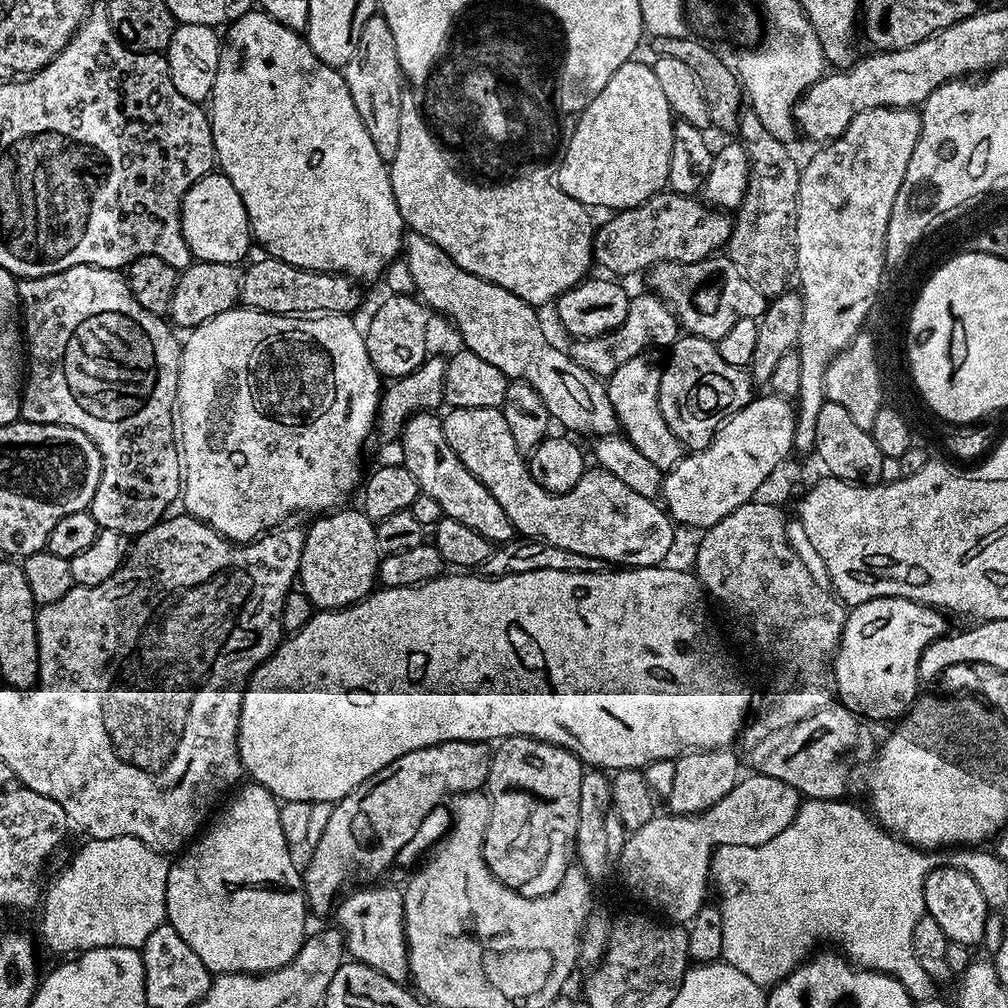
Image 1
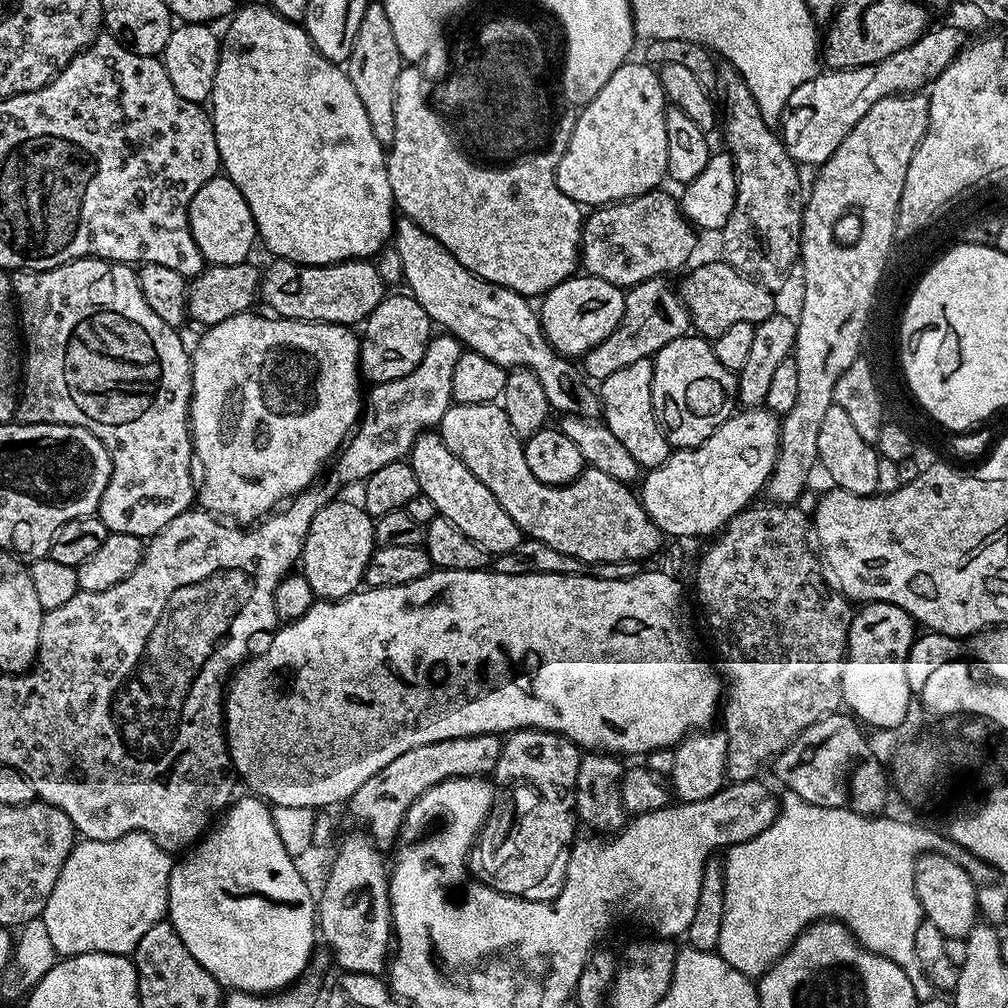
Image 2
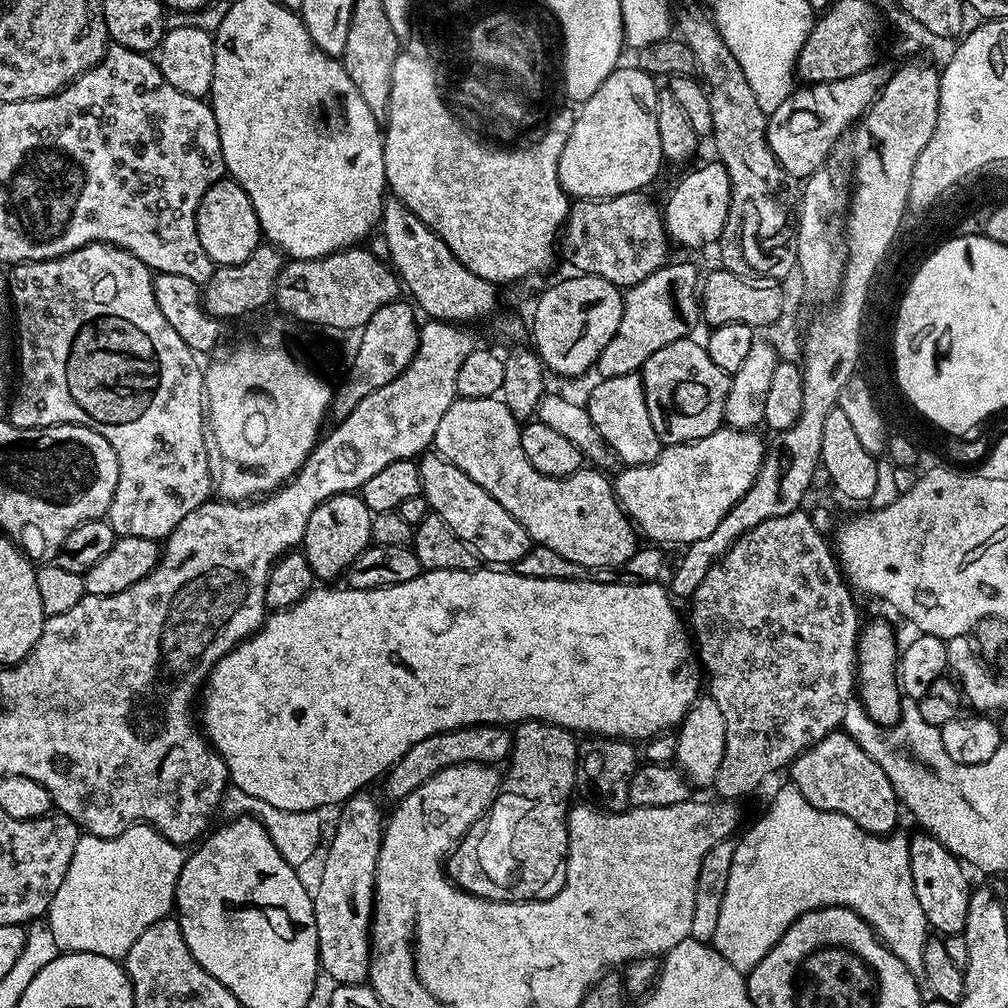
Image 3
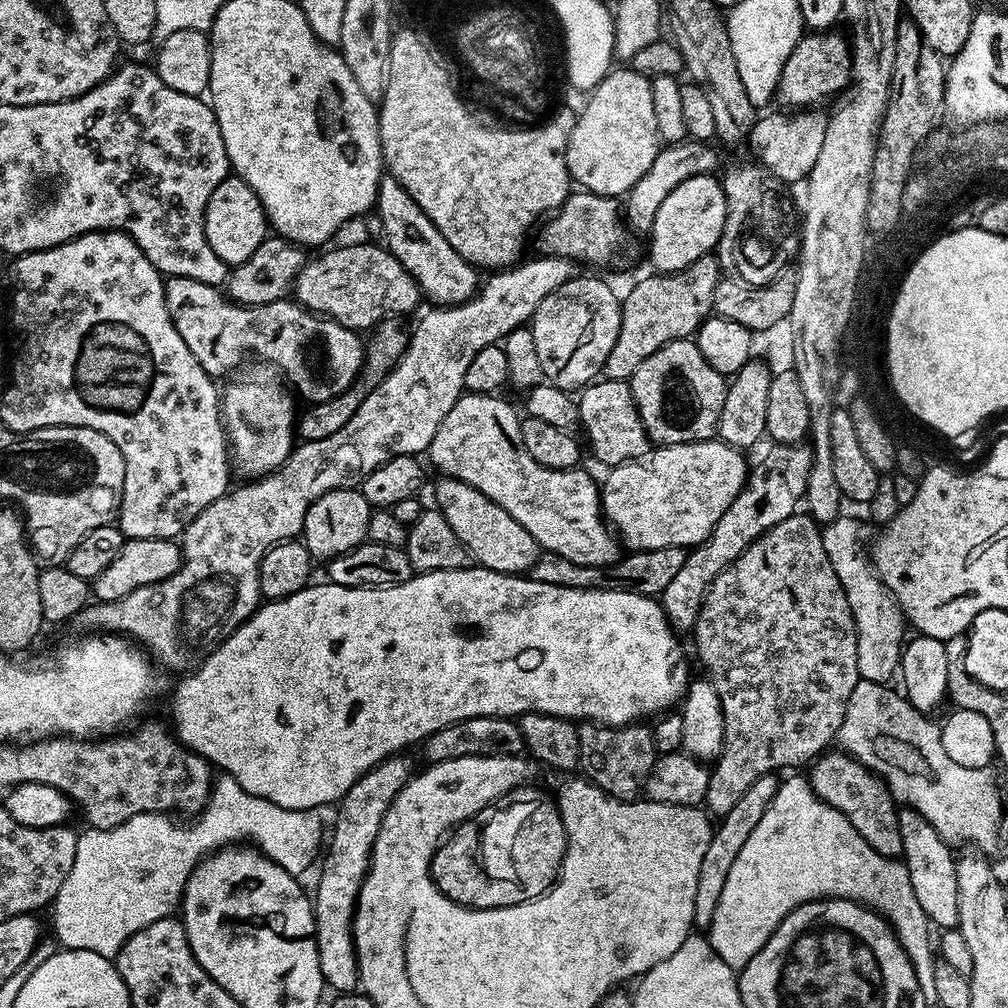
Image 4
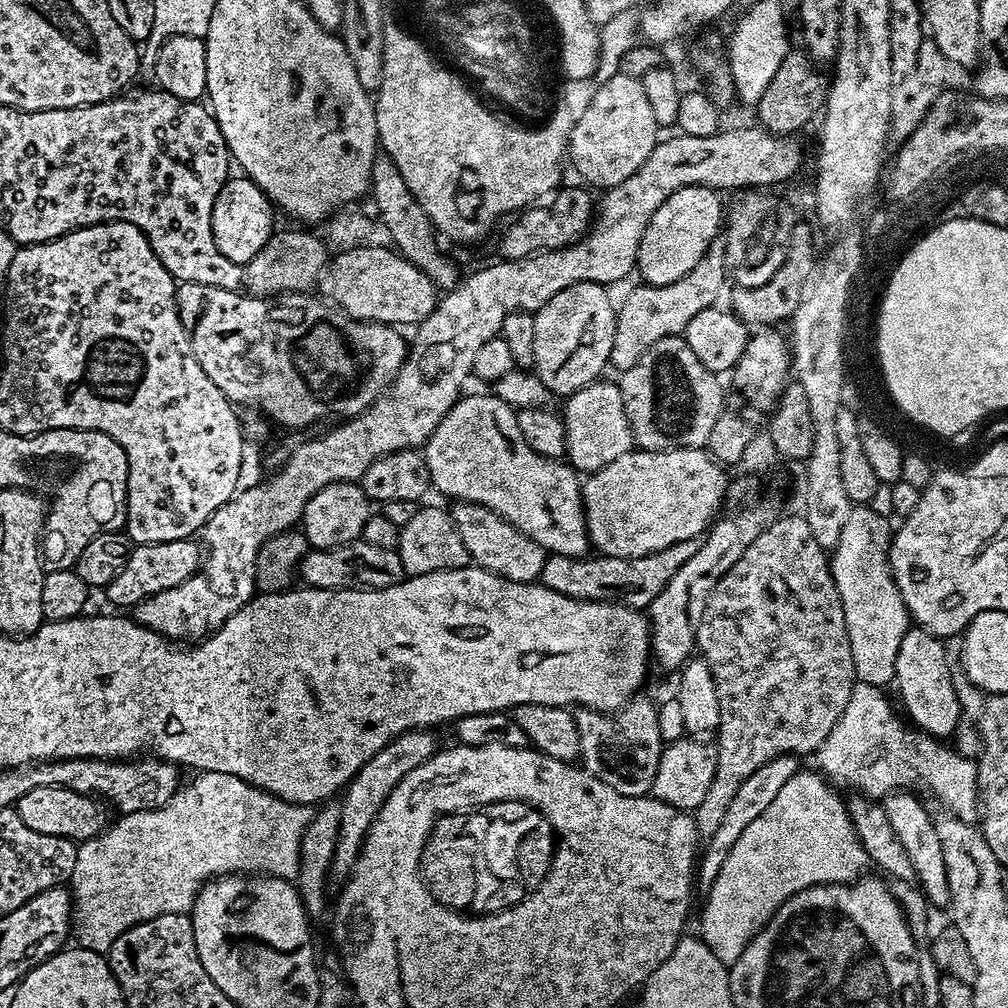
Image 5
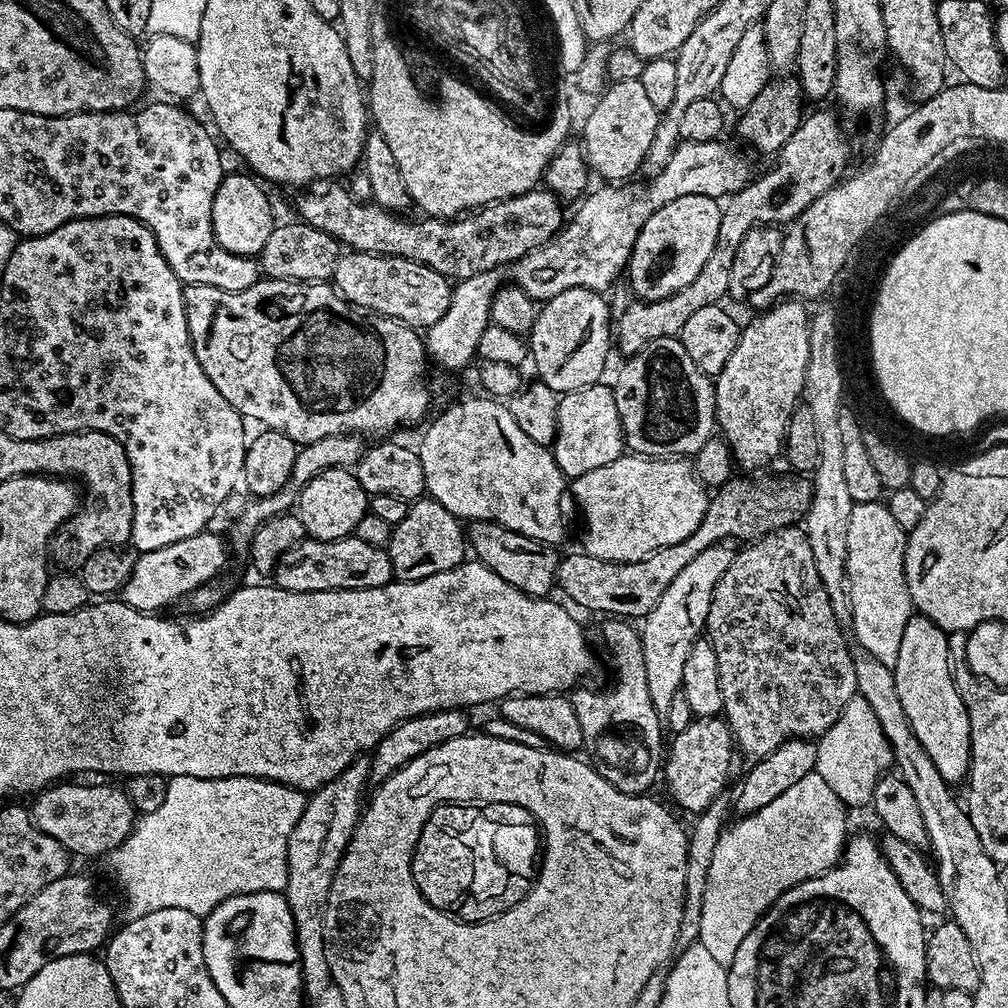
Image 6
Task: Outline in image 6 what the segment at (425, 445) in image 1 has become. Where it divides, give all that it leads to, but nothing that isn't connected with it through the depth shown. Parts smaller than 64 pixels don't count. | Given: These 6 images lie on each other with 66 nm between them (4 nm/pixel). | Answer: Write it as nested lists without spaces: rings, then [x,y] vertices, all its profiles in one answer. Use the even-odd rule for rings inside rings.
[[[474,520],[467,525],[466,528],[466,544],[479,563],[485,564],[490,570],[494,570],[494,574],[498,574],[498,578],[502,578],[502,582],[510,582],[510,586],[514,586],[518,590],[522,590],[531,596],[547,597],[551,588],[557,587],[556,571],[560,565],[560,556],[557,549],[551,544],[544,544],[540,540],[531,540],[522,534],[518,534],[514,530],[510,530],[501,524],[494,524],[490,520]]]

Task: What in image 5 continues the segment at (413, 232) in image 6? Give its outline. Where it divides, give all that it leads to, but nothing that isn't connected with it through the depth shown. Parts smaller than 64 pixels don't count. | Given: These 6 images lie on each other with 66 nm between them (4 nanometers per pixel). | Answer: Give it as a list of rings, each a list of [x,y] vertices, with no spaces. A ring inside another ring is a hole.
[[[561,187],[551,201],[552,208],[547,208],[547,203],[537,202],[532,207],[523,209],[511,221],[513,224],[501,234],[499,255],[505,260],[521,260],[527,256],[537,256],[539,252],[577,244],[581,238],[587,236],[588,229],[594,223],[594,196],[592,200],[593,193],[587,187],[579,187]]]

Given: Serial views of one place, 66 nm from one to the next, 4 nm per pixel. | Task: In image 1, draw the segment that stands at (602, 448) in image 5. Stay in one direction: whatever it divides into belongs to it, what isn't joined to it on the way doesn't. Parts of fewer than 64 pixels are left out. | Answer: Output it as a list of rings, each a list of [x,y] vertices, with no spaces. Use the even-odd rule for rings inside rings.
[[[645,354],[638,358],[630,358],[630,362],[626,362],[620,369],[614,370],[612,376],[607,377],[606,387],[610,398],[610,406],[614,406],[619,431],[632,443],[634,450],[638,450],[638,454],[645,456],[649,462],[654,462],[656,468],[667,470],[680,461],[682,445],[678,438],[674,438],[670,426],[666,426],[666,418],[662,418],[662,410],[658,404],[658,388],[662,368],[658,360],[656,364],[654,357],[655,355]]]

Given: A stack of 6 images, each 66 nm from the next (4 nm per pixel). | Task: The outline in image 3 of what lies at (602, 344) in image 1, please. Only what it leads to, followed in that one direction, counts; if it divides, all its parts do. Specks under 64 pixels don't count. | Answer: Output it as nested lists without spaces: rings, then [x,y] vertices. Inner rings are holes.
[[[669,262],[654,274],[650,274],[650,278],[642,278],[642,282],[627,289],[623,293],[622,322],[618,322],[618,330],[614,330],[614,338],[610,338],[610,342],[603,348],[602,354],[598,354],[594,369],[595,375],[598,374],[597,377],[600,380],[605,380],[606,378],[618,378],[622,374],[640,372],[644,367],[646,358],[650,358],[650,354],[662,350],[662,346],[670,346],[670,342],[678,342],[691,337],[696,323],[699,325],[702,320],[698,295],[701,284],[701,273],[696,273],[694,265]]]

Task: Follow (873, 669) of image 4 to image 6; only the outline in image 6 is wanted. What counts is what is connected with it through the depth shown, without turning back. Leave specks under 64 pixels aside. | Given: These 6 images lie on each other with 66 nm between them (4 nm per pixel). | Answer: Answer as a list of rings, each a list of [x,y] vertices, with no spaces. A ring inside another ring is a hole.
[[[875,500],[874,502],[862,502],[861,504],[853,504],[852,509],[850,510],[850,531],[846,534],[846,570],[848,571],[848,579],[846,581],[848,586],[848,601],[852,607],[852,619],[850,621],[850,627],[852,627],[851,635],[854,637],[856,635],[856,640],[860,643],[859,647],[865,652],[869,652],[871,656],[876,658],[878,662],[882,662],[882,666],[886,666],[890,669],[895,669],[896,663],[898,662],[898,650],[902,650],[902,633],[905,632],[906,626],[908,625],[908,617],[913,615],[914,609],[912,607],[912,599],[910,598],[910,590],[908,589],[908,583],[906,582],[906,570],[904,569],[904,559],[906,558],[906,550],[908,549],[908,533],[902,530],[902,526],[898,526],[896,519],[890,515],[890,510],[888,509],[887,503],[881,502],[880,500]]]

